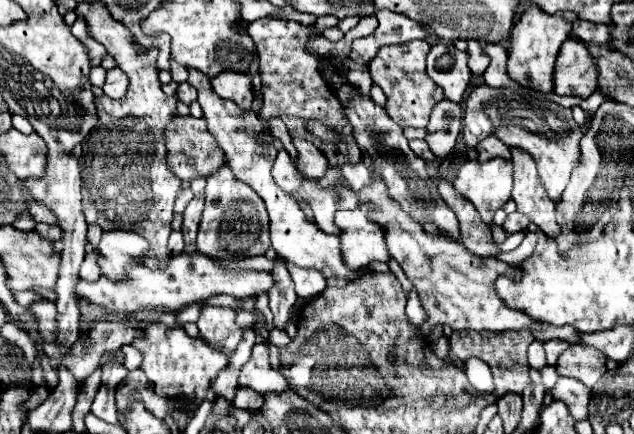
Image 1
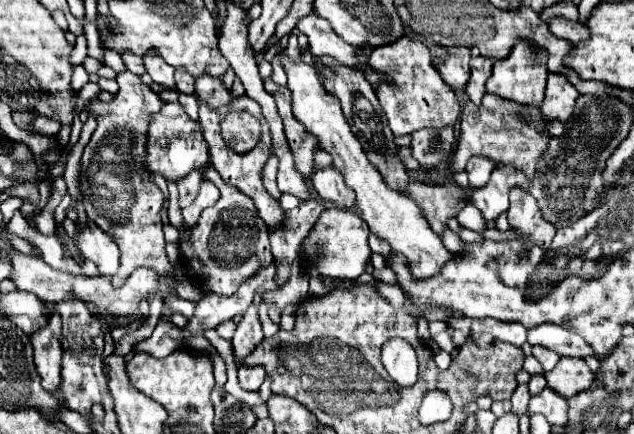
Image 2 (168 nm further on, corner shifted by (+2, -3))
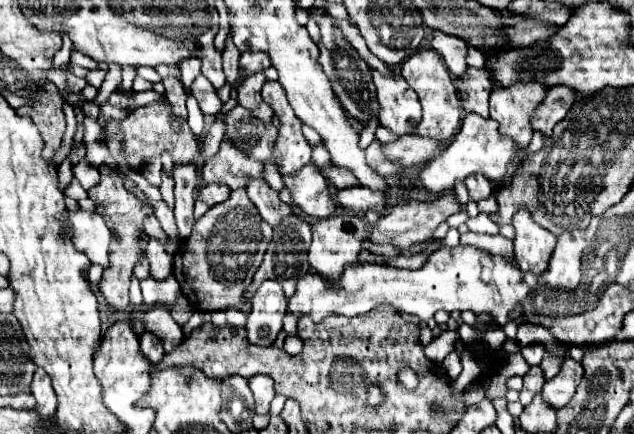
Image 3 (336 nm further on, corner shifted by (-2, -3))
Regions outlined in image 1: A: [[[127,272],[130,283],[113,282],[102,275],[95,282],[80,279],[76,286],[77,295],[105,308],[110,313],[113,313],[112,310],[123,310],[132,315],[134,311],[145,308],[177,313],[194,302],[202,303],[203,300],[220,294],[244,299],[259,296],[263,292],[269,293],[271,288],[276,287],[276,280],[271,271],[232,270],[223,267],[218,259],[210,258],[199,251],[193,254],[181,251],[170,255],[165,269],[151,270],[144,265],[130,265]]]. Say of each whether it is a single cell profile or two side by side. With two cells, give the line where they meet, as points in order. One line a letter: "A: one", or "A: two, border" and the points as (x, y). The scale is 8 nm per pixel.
A: one

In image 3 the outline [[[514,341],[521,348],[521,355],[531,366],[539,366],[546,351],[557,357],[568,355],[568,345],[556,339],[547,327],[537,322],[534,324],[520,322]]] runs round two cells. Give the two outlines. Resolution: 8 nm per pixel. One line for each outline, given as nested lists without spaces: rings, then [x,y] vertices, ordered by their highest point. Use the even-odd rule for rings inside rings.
[[[520,322],[514,341],[519,348],[541,344],[546,351],[557,355],[557,357],[565,357],[568,355],[568,345],[556,339],[547,327],[543,327],[543,325],[537,322],[534,324]]]
[[[541,344],[529,345],[525,348],[521,348],[521,355],[527,360],[527,363],[531,366],[539,366],[544,359],[546,350]]]

